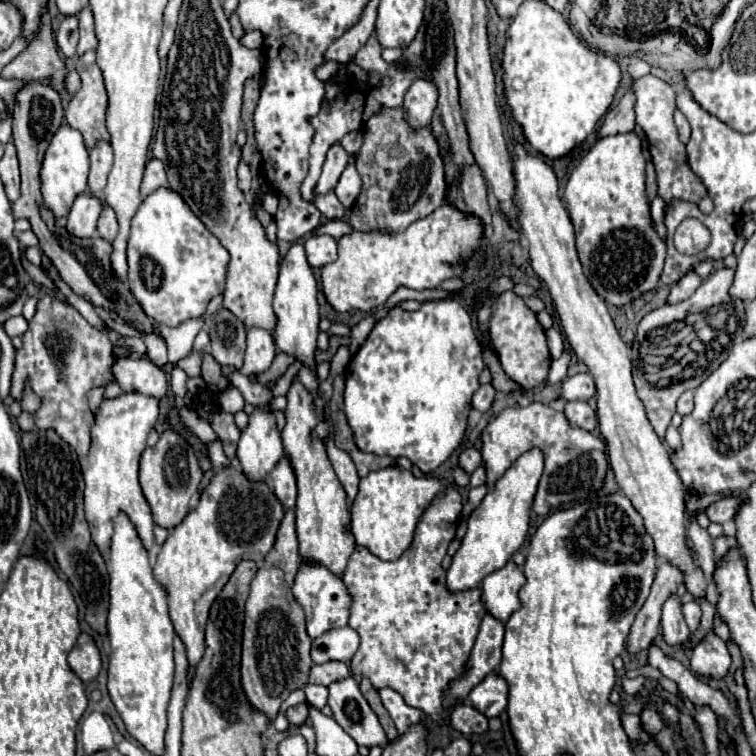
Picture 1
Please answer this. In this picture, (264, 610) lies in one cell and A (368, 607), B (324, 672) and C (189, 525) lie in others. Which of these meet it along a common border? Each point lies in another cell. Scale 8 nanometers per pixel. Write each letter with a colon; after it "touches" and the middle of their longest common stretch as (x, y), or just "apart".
A: apart
B: touches (308, 673)
C: touches (275, 538)

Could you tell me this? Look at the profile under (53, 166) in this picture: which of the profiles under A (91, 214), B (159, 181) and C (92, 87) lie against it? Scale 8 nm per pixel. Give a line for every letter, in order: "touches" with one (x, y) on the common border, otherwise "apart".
A: touches (73, 202)
B: apart
C: touches (79, 133)

